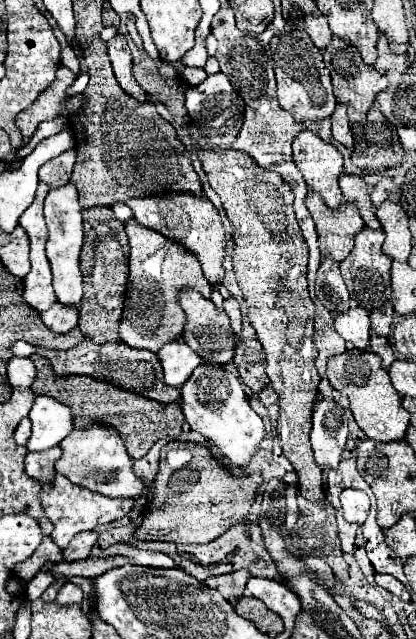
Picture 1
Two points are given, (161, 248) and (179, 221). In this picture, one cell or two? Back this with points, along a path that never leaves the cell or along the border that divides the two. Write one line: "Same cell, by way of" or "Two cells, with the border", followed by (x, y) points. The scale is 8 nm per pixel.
Two cells, with the border (143, 226), (161, 233), (162, 236), (175, 241), (182, 248), (187, 249), (189, 253), (192, 253)

